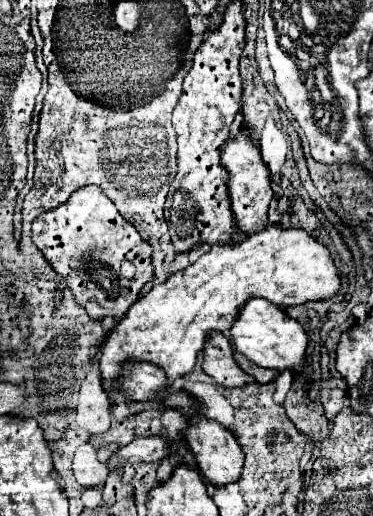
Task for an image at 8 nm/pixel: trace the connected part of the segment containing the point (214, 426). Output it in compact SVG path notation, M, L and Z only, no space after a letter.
M194 415L190 427L184 431L184 439L186 439L190 451L196 457L200 473L214 487L224 487L224 485L230 485L230 483L234 483L234 481L240 479L242 465L244 465L244 451L238 445L236 437L226 427L222 427L220 423L216 423L212 419L206 419L202 415Z

